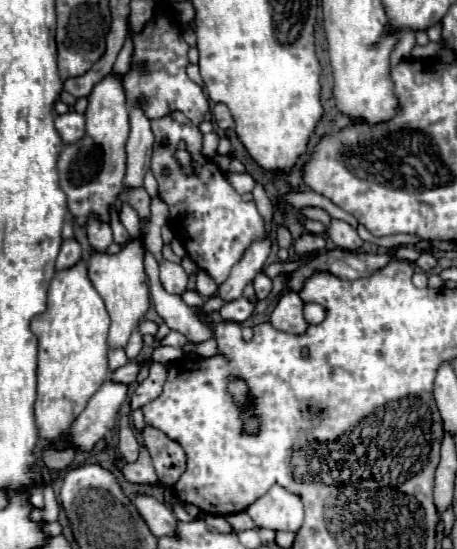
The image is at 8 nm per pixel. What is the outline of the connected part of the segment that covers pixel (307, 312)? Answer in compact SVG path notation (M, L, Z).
M306 303L304 305L304 317L306 317L306 321L310 323L310 325L314 325L314 323L320 323L322 319L324 319L324 309L318 305L318 303Z

